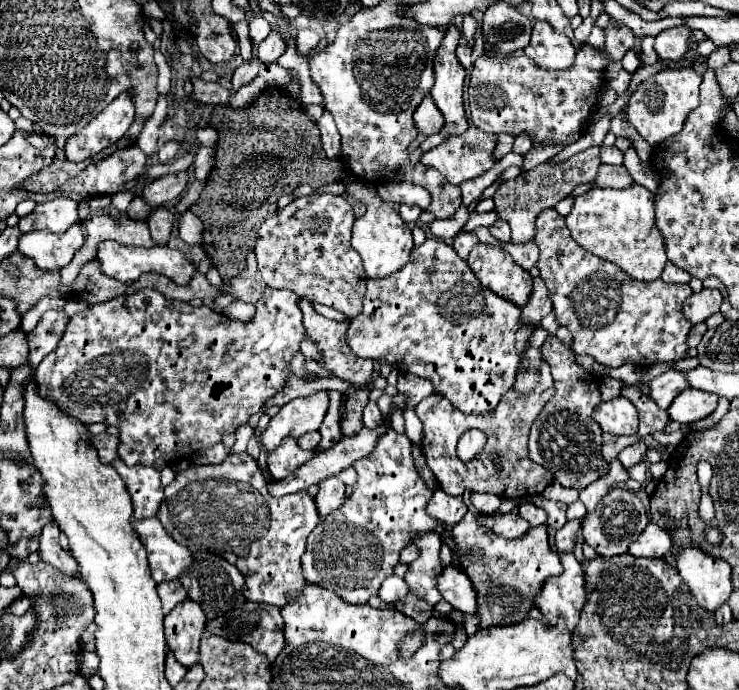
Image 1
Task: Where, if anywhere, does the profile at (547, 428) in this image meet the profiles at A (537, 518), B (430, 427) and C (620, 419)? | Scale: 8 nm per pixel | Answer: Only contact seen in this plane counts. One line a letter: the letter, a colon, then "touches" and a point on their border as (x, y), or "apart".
A: apart
B: touches (535, 420)
C: touches (594, 419)

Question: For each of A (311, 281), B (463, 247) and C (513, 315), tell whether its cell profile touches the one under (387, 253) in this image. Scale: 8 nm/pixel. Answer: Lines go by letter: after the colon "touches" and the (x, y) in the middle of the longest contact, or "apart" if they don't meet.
A: touches (356, 250)
B: apart
C: touches (396, 271)

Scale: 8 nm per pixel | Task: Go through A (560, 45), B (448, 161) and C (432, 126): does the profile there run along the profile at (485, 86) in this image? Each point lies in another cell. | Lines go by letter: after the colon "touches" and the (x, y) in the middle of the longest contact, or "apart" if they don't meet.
A: touches (552, 70)
B: touches (482, 130)
C: apart

